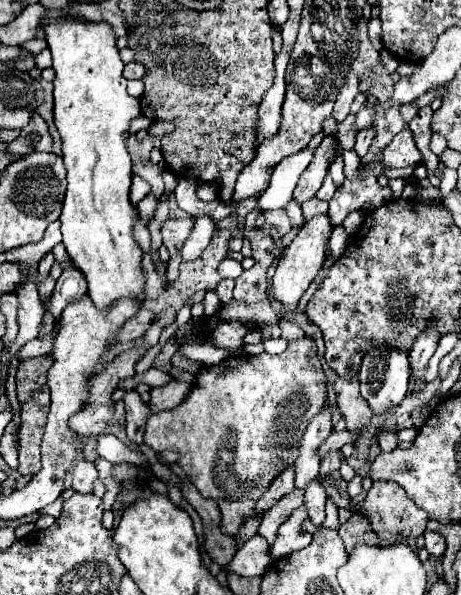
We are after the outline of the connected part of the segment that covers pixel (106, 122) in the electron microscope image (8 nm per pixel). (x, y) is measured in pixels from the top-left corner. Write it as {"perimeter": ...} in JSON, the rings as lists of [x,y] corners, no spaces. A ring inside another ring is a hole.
{"perimeter":[[[54,18],[46,24],[46,42],[52,50],[54,62],[54,120],[62,138],[64,164],[68,170],[68,190],[64,208],[60,214],[62,222],[62,244],[72,264],[84,274],[88,282],[88,296],[98,310],[110,308],[120,298],[134,298],[138,306],[144,302],[146,276],[142,270],[142,248],[132,236],[136,222],[136,206],[130,202],[132,184],[132,160],[126,150],[130,136],[130,122],[138,118],[140,100],[126,92],[126,78],[122,76],[124,62],[116,48],[116,36],[106,22],[82,22],[82,18]]]}

